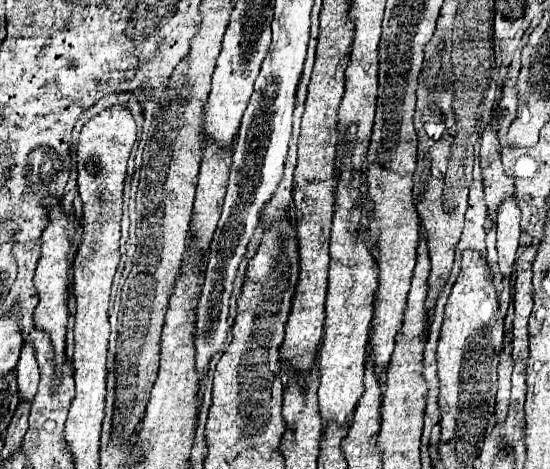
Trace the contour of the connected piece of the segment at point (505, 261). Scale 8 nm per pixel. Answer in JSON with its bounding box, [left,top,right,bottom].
[497,196,521,278]

